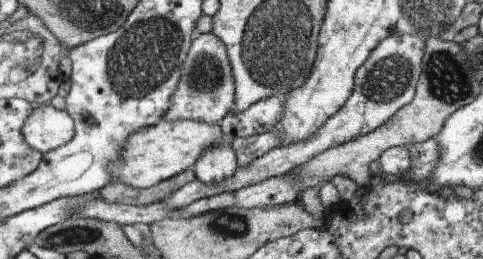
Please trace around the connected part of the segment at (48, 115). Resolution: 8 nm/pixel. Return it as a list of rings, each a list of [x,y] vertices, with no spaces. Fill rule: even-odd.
[[[37,105],[22,132],[31,148],[44,156],[54,148],[70,143],[75,136],[74,118],[67,110],[55,110],[52,105]]]

